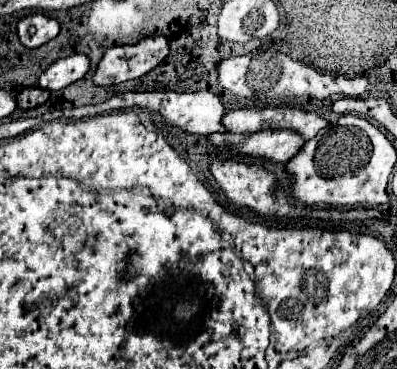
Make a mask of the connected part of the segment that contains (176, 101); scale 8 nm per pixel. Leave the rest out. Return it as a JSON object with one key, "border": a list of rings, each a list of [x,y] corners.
{"border":[[[155,91],[145,93],[145,109],[159,113],[169,125],[185,131],[185,133],[199,133],[199,135],[211,135],[211,133],[223,133],[221,117],[225,115],[225,107],[221,105],[219,97],[209,91],[197,91],[197,93],[175,93],[175,91]]]}

